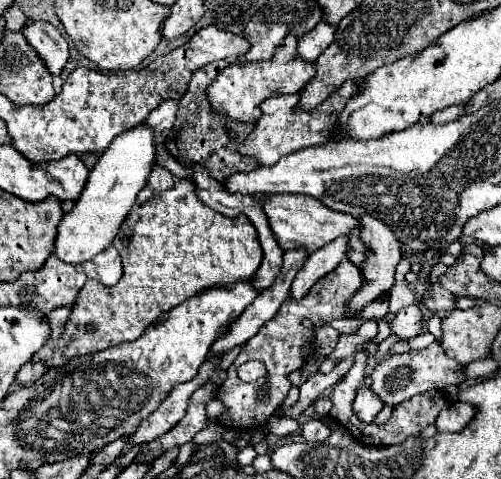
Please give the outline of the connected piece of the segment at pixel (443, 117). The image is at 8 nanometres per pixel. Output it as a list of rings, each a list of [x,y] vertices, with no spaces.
[[[467,103],[451,106],[441,111],[434,113],[431,116],[430,122],[436,124],[448,123],[460,118],[465,113]]]

